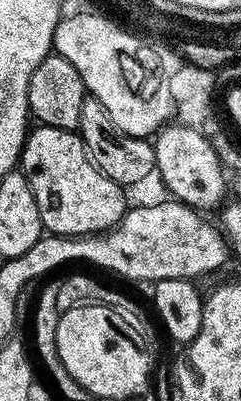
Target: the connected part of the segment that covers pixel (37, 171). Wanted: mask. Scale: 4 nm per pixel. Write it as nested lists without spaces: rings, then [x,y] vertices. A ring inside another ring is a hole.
[[[47,125],[31,128],[20,158],[21,172],[30,179],[43,230],[64,237],[84,237],[113,229],[126,213],[123,186],[104,175],[90,162],[81,136],[68,129]]]

